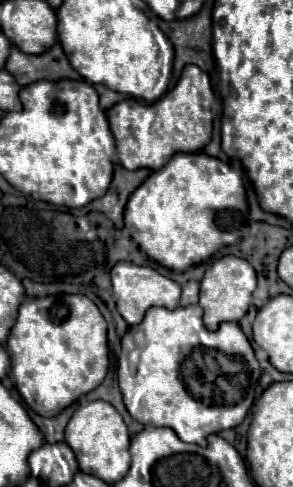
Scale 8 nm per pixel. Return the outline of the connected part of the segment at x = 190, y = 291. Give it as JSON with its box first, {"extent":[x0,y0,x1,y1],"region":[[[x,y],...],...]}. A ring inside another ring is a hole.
{"extent":[180,282,200,306],"region":[[[186,282],[182,286],[182,298],[180,298],[180,306],[190,306],[190,304],[198,304],[198,292],[200,292],[200,284],[198,282]]]}

